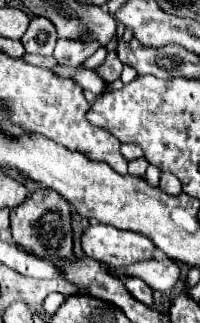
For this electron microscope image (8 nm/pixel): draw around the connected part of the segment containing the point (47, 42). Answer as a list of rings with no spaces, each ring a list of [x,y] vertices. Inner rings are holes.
[[[35,16],[27,28],[27,32],[21,38],[25,50],[29,54],[43,54],[49,56],[53,54],[55,42],[57,42],[57,30],[53,22],[49,22],[43,16]]]

